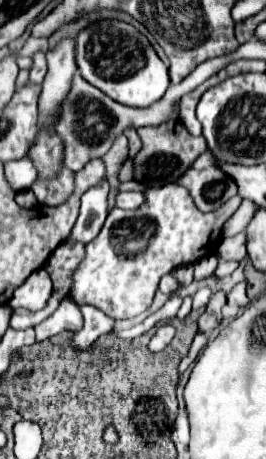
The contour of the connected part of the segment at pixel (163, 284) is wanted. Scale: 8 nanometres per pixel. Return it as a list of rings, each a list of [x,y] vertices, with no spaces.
[[[166,274],[162,280],[160,280],[160,290],[164,292],[164,294],[174,294],[176,290],[178,290],[178,280],[176,280],[176,276],[174,274]]]

